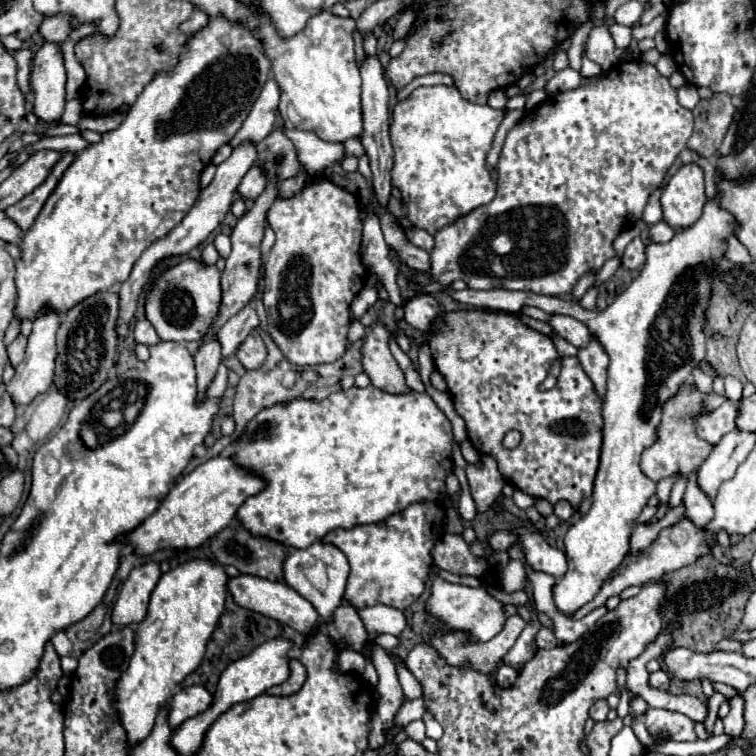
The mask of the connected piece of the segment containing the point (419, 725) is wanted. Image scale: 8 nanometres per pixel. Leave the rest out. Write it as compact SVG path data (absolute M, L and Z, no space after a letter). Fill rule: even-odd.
M422 720L410 722L410 724L404 728L404 732L406 732L406 736L408 736L410 740L416 740L416 742L422 742L422 740L426 738L426 728L424 728L424 722L422 722Z

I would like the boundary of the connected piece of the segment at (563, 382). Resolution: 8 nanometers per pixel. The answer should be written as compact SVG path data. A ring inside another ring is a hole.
M454 310L442 314L430 328L430 350L436 370L448 384L454 410L466 422L470 442L480 454L490 454L496 458L502 476L512 486L534 498L544 498L552 506L560 500L566 500L574 510L578 510L584 498L592 496L596 468L600 466L604 402L602 396L596 396L596 388L592 388L592 380L588 380L586 372L580 368L578 358L562 358L562 370L556 386L550 390L540 390L550 362L558 358L552 340L524 326L512 314L488 314L480 310ZM508 430L518 430L522 434L522 440L514 450L502 448L502 436Z

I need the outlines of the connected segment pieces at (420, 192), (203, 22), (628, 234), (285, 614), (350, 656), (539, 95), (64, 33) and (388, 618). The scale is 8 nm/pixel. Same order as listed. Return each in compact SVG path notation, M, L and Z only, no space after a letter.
M420 86L392 112L390 140L394 146L392 184L402 190L408 220L436 234L444 224L488 204L496 182L486 170L486 154L504 118L502 110L464 100L456 86Z
M196 10L194 16L186 24L182 24L182 30L204 30L204 28L208 28L208 16L200 10Z
M644 221L638 222L634 227L630 227L622 232L618 238L614 241L614 249L616 250L616 257L621 258L626 246L637 236L641 235L641 232L648 225Z
M240 574L228 580L228 592L232 594L234 602L246 610L254 610L258 614L264 614L268 618L274 618L282 624L288 624L290 628L302 632L302 634L310 634L314 626L320 624L320 616L318 612L312 608L312 604L308 600L304 600L296 590L292 590L288 584L280 584L280 582L270 582L258 576L250 576L250 574Z
M342 650L340 652L340 658L338 658L338 670L342 672L364 672L364 666L366 666L366 658L360 654L360 652L352 652L352 650Z
M544 89L532 91L528 96L528 100L526 101L525 109L529 111L534 110L540 106L540 104L542 104L547 97L548 95Z
M52 16L42 20L38 32L44 36L44 40L62 44L70 36L72 28L68 28L68 16Z
M376 604L360 610L360 616L370 632L370 642L374 642L376 634L394 634L400 636L406 628L406 616L402 610L396 610L386 604Z

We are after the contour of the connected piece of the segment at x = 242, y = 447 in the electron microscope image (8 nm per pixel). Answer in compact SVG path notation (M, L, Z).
M344 386L344 388L334 390L328 398L322 398L322 400L296 398L290 402L274 404L272 408L264 408L258 416L254 416L246 424L244 432L234 442L234 450L230 452L232 460L236 460L236 464L244 464L244 468L248 468L248 472L260 472L260 476L264 476L264 480L268 480L268 488L264 488L264 492L260 492L260 496L250 496L240 506L240 512L236 514L236 518L242 524L242 528L246 528L256 538L268 538L268 540L280 542L288 548L308 548L310 544L314 544L316 540L322 540L328 532L332 532L336 528L348 530L348 528L354 528L356 524L376 524L396 512L402 512L404 508L408 508L414 502L438 500L446 492L446 484L444 484L446 472L454 466L452 444L454 444L454 436L452 436L450 420L436 408L436 404L432 402L432 398L428 394L418 394L418 392L388 394L374 386L368 386L368 388Z

